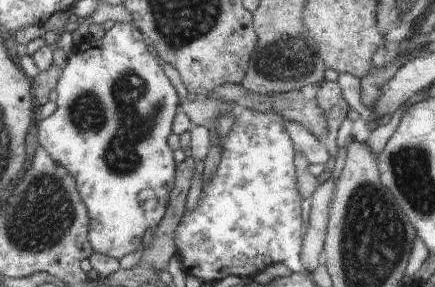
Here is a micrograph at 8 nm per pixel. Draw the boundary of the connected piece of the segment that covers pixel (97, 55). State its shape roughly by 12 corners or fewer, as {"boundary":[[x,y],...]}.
{"boundary":[[135,25],[85,34],[38,143],[94,252],[142,247],[180,99]]}

